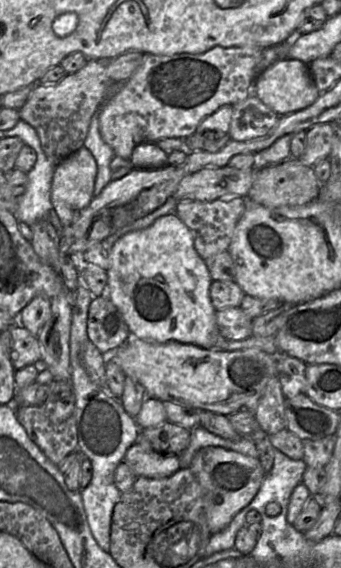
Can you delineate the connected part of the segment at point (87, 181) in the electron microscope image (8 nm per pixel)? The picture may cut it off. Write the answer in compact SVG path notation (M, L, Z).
M83 146L55 167L51 202L63 229L71 226L94 198L96 176L96 161Z

